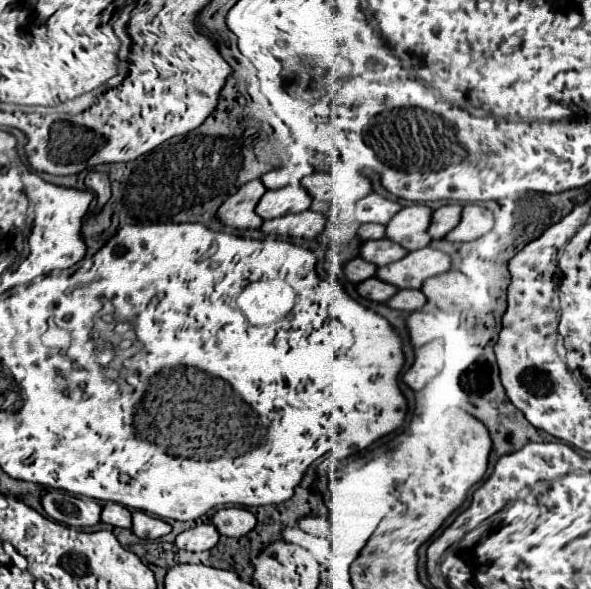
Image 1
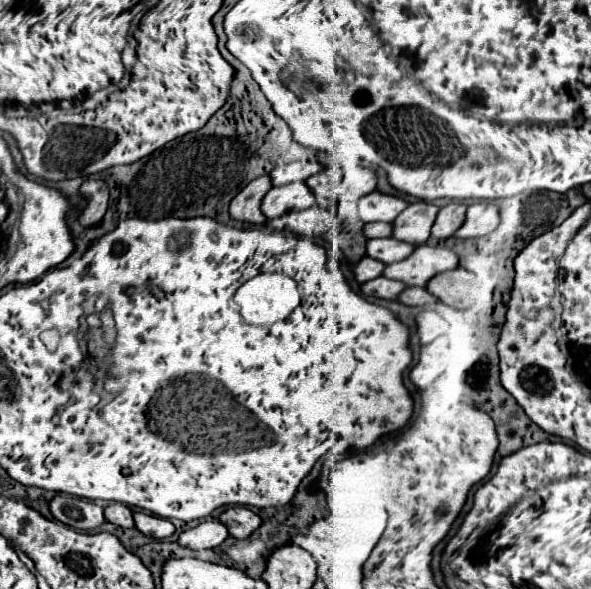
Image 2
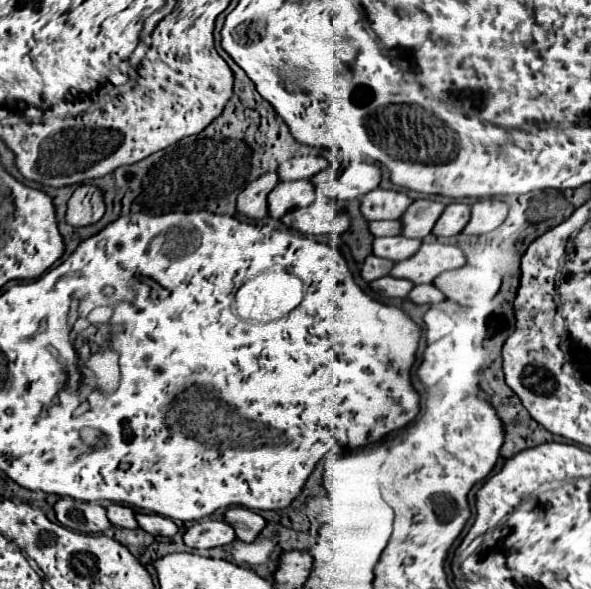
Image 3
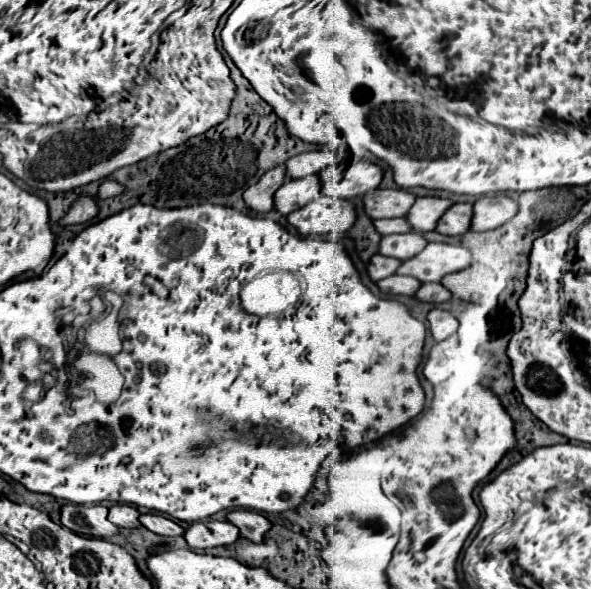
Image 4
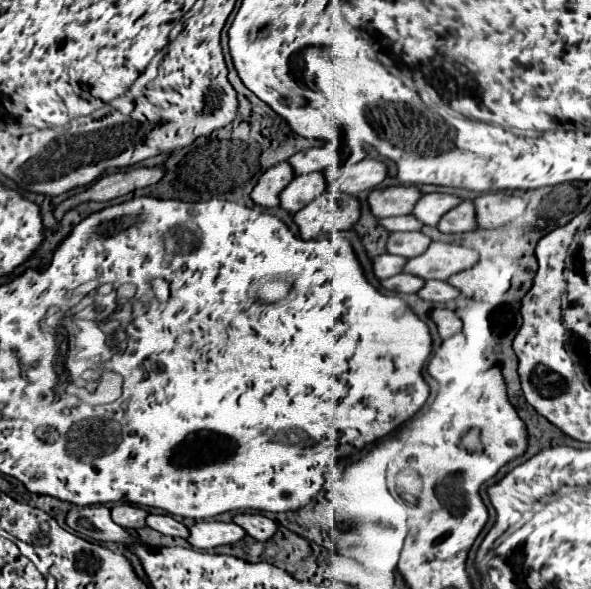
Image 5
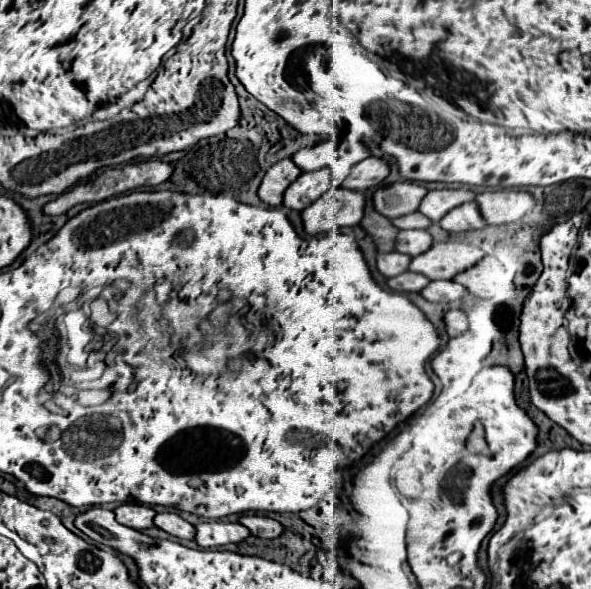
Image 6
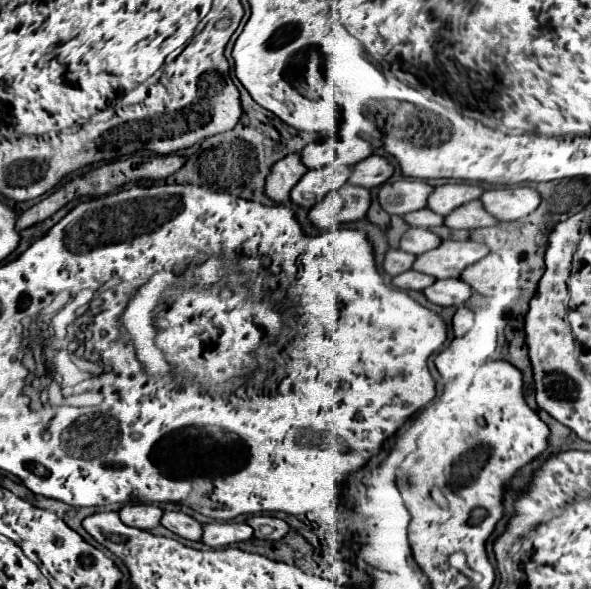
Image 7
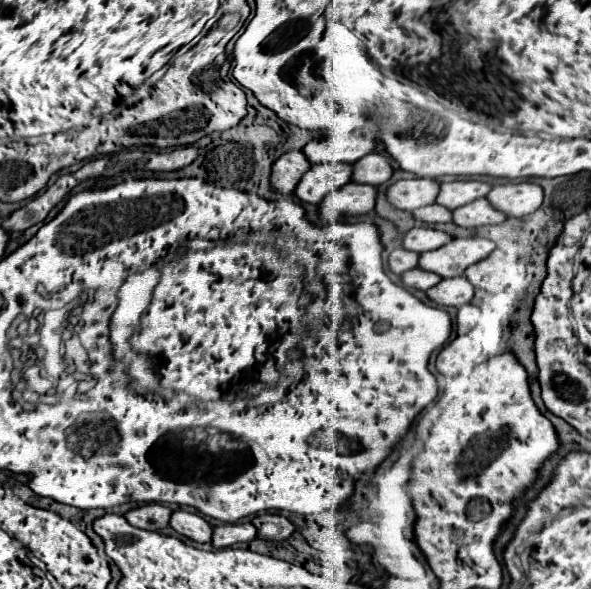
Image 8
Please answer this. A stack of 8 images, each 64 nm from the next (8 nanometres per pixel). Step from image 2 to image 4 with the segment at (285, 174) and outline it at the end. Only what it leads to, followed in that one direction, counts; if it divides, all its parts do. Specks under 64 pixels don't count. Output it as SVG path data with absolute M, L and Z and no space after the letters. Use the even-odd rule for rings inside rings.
M328 148L292 156L284 164L288 178L304 178L304 176L310 176L310 174L318 174L326 166L330 166L330 150Z

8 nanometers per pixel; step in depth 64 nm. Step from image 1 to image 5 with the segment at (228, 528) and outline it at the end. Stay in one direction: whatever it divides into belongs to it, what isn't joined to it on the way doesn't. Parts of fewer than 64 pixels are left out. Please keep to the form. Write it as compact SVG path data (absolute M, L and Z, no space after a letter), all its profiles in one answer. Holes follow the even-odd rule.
M246 512L236 514L232 518L232 522L238 524L240 528L244 528L244 532L248 536L252 536L254 540L258 540L258 542L266 542L276 532L276 524L270 518L262 516L262 514L246 514Z

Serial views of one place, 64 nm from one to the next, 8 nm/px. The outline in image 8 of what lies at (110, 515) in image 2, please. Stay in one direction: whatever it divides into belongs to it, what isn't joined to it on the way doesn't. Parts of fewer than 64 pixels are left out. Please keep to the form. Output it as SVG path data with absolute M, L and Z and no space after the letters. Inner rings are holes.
M144 504L138 506L134 510L128 510L124 514L124 518L136 526L136 528L144 528L144 530L160 530L164 526L168 526L172 510L168 510L166 506L160 504Z

